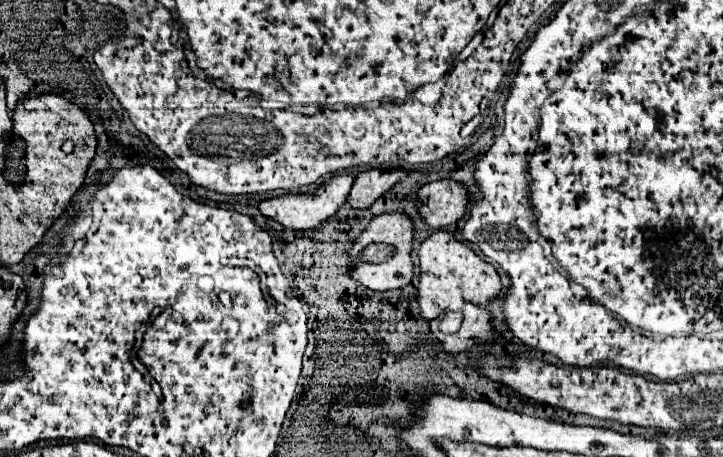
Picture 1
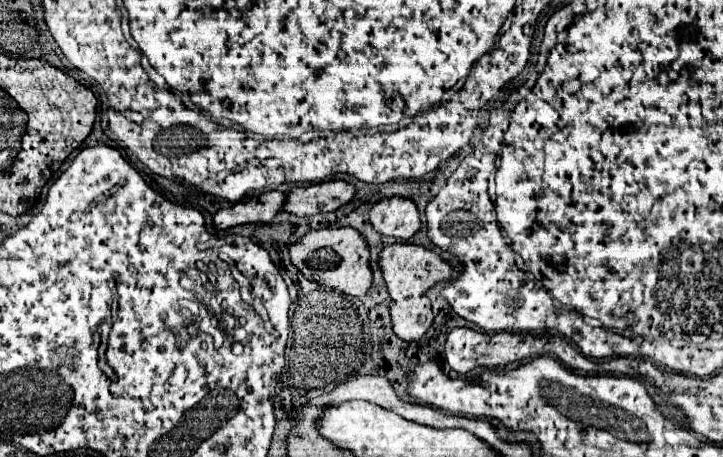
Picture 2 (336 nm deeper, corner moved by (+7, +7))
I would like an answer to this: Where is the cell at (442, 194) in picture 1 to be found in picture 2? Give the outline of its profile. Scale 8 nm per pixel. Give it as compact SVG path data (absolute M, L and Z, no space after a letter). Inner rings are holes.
M384 197L370 211L370 223L382 235L410 239L422 227L416 203L406 197Z

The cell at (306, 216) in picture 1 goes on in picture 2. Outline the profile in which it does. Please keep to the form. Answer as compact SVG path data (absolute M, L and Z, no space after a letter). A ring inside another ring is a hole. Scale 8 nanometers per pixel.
M266 191L254 195L232 207L220 209L214 215L214 225L216 229L230 229L242 223L270 223L282 211L284 201L286 193L282 191Z

